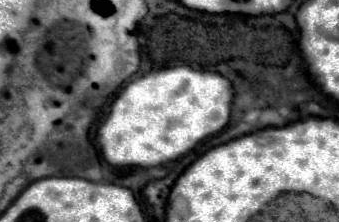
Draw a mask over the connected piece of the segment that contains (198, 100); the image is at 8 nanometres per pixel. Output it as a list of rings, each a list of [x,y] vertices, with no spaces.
[[[191,67],[161,69],[133,79],[113,99],[109,115],[97,127],[103,159],[113,167],[157,167],[175,161],[229,123],[231,99],[233,87],[225,77]]]

